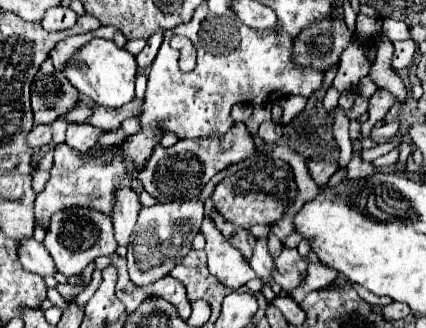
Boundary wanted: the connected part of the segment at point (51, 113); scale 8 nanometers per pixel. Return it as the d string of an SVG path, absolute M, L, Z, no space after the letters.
M47 58L31 84L31 104L35 122L51 124L59 116L73 110L77 102L79 102L77 90L73 90L63 72L53 68L51 58Z

